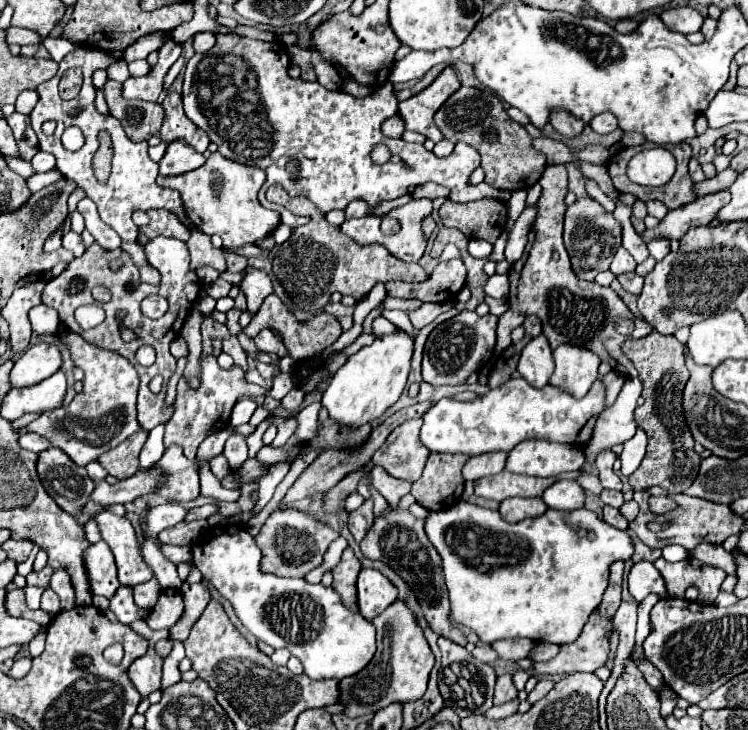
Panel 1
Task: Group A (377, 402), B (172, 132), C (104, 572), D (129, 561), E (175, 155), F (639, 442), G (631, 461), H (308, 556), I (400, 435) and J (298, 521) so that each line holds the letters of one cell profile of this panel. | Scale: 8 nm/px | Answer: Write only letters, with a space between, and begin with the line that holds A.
A
B
C
D
E
F G
H J
I

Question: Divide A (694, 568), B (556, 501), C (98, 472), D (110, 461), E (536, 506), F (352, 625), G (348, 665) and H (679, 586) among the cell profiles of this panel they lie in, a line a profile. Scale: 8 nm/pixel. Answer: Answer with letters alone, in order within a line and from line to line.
A H
B
C
D
E
F G

